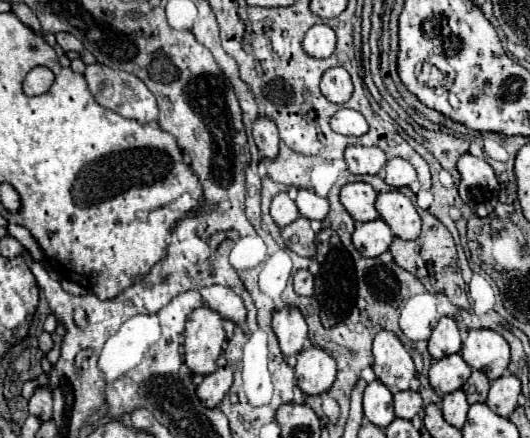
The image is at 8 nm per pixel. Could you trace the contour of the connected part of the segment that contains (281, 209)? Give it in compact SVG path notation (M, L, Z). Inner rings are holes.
M281 192L271 202L271 216L279 228L285 228L287 224L295 222L299 218L297 204L287 196L287 192Z

